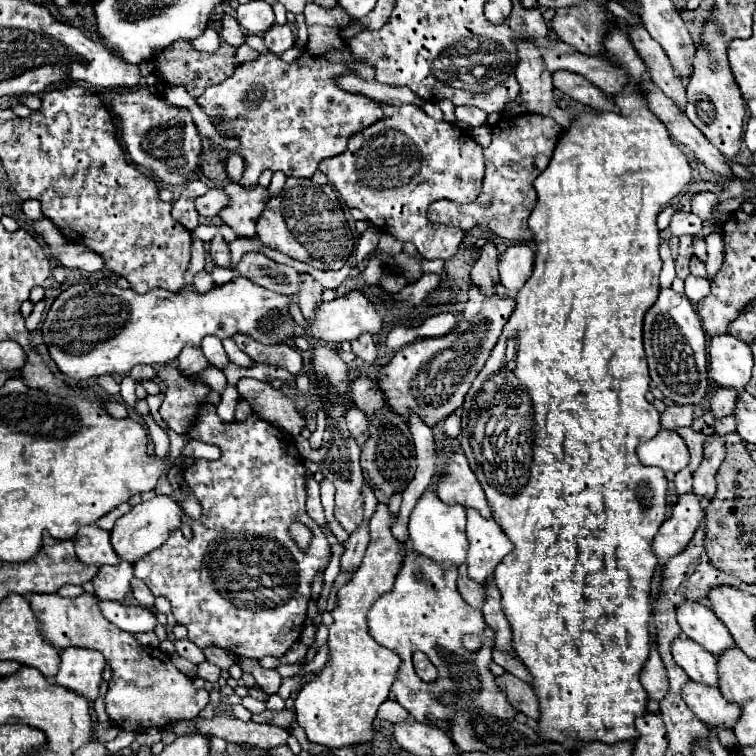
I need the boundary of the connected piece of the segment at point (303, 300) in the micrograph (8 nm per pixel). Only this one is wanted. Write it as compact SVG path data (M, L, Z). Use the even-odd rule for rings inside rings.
M304 274L304 290L300 290L298 296L298 304L304 318L312 320L316 316L316 304L322 302L320 294L322 294L322 286L310 274Z

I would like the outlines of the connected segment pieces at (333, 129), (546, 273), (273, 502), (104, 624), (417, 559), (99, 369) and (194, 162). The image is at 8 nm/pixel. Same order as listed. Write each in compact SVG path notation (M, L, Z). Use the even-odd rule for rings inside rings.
M310 26L308 34L310 36L308 36L306 50L292 64L286 64L276 56L264 54L258 60L238 66L232 78L216 86L210 86L198 98L202 110L210 118L220 120L220 126L216 126L218 134L224 138L240 140L240 146L234 152L238 152L244 158L244 176L240 180L240 186L244 188L254 188L264 170L272 170L272 172L280 170L286 176L294 176L294 178L312 178L312 174L318 170L318 164L322 160L342 154L352 134L364 130L366 126L370 126L380 118L380 106L376 102L372 102L370 98L362 98L358 94L348 94L334 84L334 76L346 70L356 70L364 74L364 78L374 78L372 66L364 62L356 62L352 54L348 54L346 42L340 38L336 28Z
M628 90L628 94L618 94L614 102L620 108L620 114L580 112L578 116L574 116L574 124L560 138L548 170L544 170L536 178L534 188L538 192L538 204L528 220L536 242L534 272L520 288L516 298L516 310L508 320L508 326L504 326L492 356L488 358L482 374L476 378L470 392L466 394L466 402L460 410L460 446L464 450L464 456L468 458L472 472L478 476L478 482L492 510L492 518L514 544L514 550L508 554L508 558L504 558L496 566L494 584L500 590L502 610L512 628L512 648L518 660L528 668L534 678L530 686L534 688L540 702L538 736L546 742L562 744L572 754L576 754L578 744L586 742L634 742L636 738L640 738L634 720L646 714L648 694L640 684L640 672L650 654L650 582L656 570L652 538L666 520L664 512L668 480L664 478L664 472L660 468L644 466L636 456L636 448L642 442L654 438L662 428L658 410L646 400L650 376L642 346L642 320L660 292L658 276L662 270L662 260L658 254L660 230L656 226L656 216L692 178L686 156L672 142L662 122L648 108L644 108L644 98L640 98L636 90Z
M204 404L200 406L192 432L188 434L192 440L214 444L222 452L218 460L196 460L182 472L186 484L202 506L202 516L190 520L183 516L182 510L182 521L186 524L192 522L192 538L184 538L180 530L174 530L160 550L136 562L134 576L140 578L156 598L168 598L176 622L188 628L188 638L202 650L216 644L232 652L236 658L282 658L290 646L300 640L308 614L312 578L330 556L330 544L324 532L306 514L306 480L312 474L302 462L294 438L254 412L248 414L246 420L224 422L216 414L216 406ZM292 522L302 522L312 532L314 538L306 550L290 538L288 530Z
M32 594L28 602L40 622L40 634L48 644L58 650L70 646L90 648L98 650L106 658L106 666L112 670L106 694L106 712L118 728L128 732L140 732L150 726L164 728L180 720L194 720L206 708L210 700L208 690L196 688L194 682L170 662L168 654L158 648L138 644L132 634L108 622L100 614L96 596L82 594L78 598L62 598L58 594Z
M406 546L406 556L396 576L394 588L388 594L380 596L380 600L376 600L370 608L368 630L372 638L380 646L390 648L402 658L392 690L398 698L398 704L420 722L426 722L424 716L438 720L452 716L452 706L442 706L438 702L440 690L454 692L458 696L458 706L476 706L496 718L514 720L518 712L512 708L512 704L508 704L504 692L500 692L500 688L494 684L494 674L488 670L488 664L492 662L492 648L482 646L480 652L468 652L462 646L462 638L466 634L480 636L480 632L484 632L486 628L486 622L482 618L482 612L474 610L460 596L456 588L456 576L456 564L438 564L432 558L424 558L422 554L416 554L416 550ZM416 650L424 652L436 666L438 680L434 684L416 680L416 674L412 670L412 654Z
M244 276L206 294L196 290L174 294L164 288L136 294L114 284L74 284L54 300L42 324L42 334L62 374L74 380L90 380L114 372L128 374L138 364L170 364L186 344L198 346L206 334L224 340L242 332L262 344L290 342L296 324L288 312L288 300L288 296L264 290Z
M132 88L114 92L114 114L122 124L122 138L130 158L142 172L150 174L162 186L182 186L194 172L198 172L198 158L202 152L202 136L186 108L168 106L162 98L148 92L148 88Z

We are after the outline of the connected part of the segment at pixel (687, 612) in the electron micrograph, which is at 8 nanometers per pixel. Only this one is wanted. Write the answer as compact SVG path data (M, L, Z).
M682 602L676 608L676 616L682 632L704 646L708 652L722 654L722 650L734 646L732 636L724 630L724 624L702 602Z

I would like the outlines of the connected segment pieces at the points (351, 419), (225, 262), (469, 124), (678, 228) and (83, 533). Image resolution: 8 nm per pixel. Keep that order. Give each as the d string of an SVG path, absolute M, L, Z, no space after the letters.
M350 408L346 414L346 420L348 420L348 426L350 426L356 442L360 442L360 446L362 446L368 440L368 418L366 418L366 414L358 408Z
M216 234L214 240L210 242L210 254L212 254L212 260L214 260L216 266L230 268L230 248L228 248L228 244L224 242L222 234Z
M457 106L456 122L460 128L474 128L482 126L488 120L488 114L482 114L482 110L473 106Z
M676 212L670 222L672 236L684 236L684 234L698 234L702 230L702 220L692 212Z
M82 526L74 538L76 556L82 564L118 564L116 552L110 546L110 534L98 526Z

